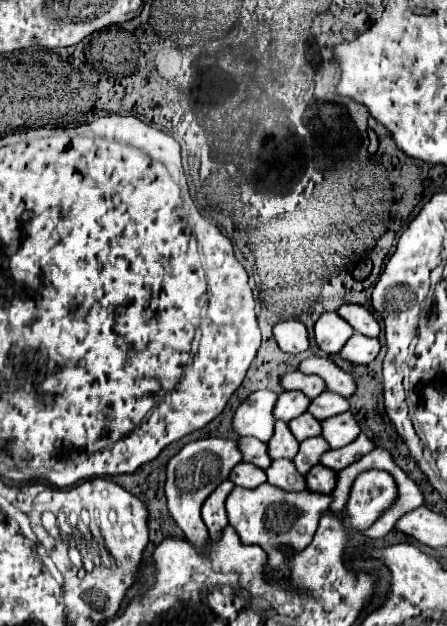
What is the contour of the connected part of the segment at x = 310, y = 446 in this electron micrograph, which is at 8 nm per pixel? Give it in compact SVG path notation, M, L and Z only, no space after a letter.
M318 436L318 438L308 438L304 442L300 442L300 450L296 454L296 458L292 458L292 462L296 464L296 470L300 474L306 474L314 464L318 464L320 456L328 450L328 442Z

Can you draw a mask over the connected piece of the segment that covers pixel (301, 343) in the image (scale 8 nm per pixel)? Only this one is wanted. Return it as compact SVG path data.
M280 320L272 328L272 334L284 352L298 354L302 350L308 350L308 330L300 320Z

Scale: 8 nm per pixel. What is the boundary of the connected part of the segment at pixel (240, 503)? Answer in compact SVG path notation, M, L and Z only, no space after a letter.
M262 484L254 490L246 488L234 488L226 498L226 512L228 520L238 532L242 542L248 544L260 544L270 558L270 566L278 568L284 562L284 556L276 550L278 544L290 544L296 550L302 550L308 546L308 536L312 536L318 528L320 514L330 506L330 496L320 492L286 492L270 484Z

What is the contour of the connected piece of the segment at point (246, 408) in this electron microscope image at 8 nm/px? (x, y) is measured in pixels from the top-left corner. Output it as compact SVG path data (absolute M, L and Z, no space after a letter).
M270 390L252 392L234 412L232 430L238 436L252 436L262 442L268 442L274 430L274 416L272 408L278 394Z

